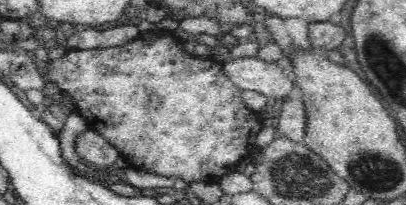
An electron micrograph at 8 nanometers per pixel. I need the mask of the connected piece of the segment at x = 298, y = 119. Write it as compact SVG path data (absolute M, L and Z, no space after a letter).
M288 97L278 103L280 112L277 128L285 138L295 142L304 139L306 118L304 117L304 104L298 97Z

